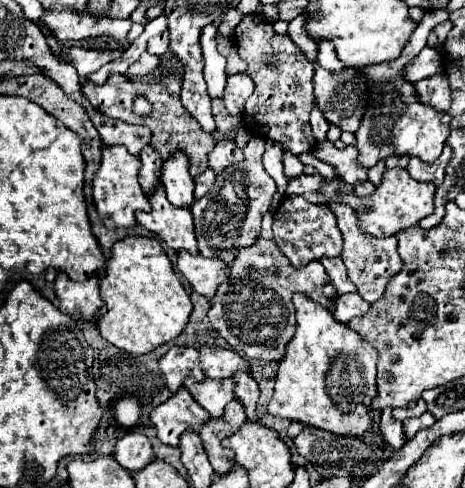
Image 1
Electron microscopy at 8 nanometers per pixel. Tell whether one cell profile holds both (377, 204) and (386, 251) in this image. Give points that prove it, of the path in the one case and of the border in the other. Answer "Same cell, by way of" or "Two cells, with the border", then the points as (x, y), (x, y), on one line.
Two cells, with the border (328, 203), (338, 200), (353, 207), (356, 210), (361, 228), (374, 237), (396, 236)

